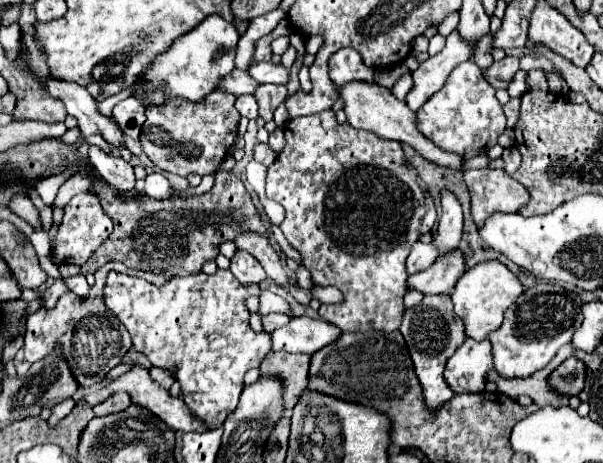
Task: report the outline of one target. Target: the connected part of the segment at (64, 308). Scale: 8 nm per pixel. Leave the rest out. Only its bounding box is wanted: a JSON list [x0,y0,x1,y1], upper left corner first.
[24,278,132,386]

